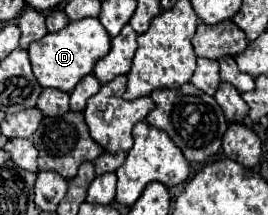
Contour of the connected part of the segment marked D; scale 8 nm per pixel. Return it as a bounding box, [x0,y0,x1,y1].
[28,17,110,91]

